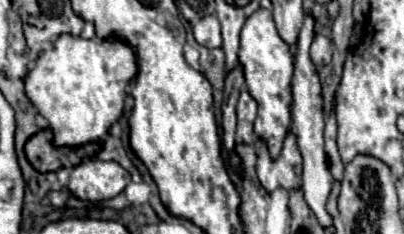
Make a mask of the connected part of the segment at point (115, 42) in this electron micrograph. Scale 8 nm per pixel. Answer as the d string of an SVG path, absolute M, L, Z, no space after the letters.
M62 34L50 50L46 50L34 64L34 68L26 74L26 96L34 104L34 108L50 122L50 128L54 132L54 144L58 146L80 146L88 142L100 140L110 126L122 116L126 90L130 80L136 76L136 56L130 44L116 36L108 38L80 38Z

